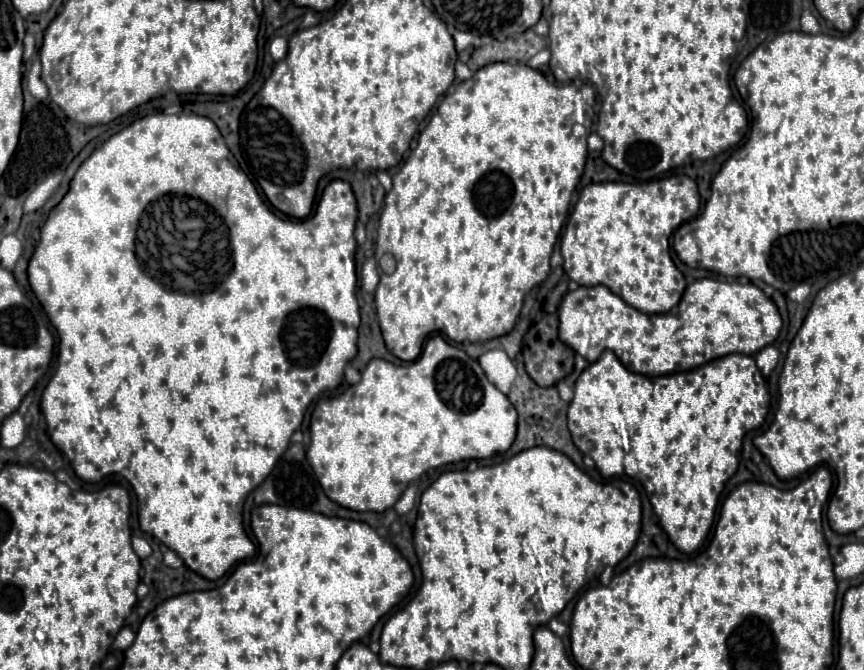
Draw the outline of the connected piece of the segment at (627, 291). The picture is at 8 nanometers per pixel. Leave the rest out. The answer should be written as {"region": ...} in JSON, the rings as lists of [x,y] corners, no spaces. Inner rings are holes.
{"region":[[[688,175],[648,183],[590,183],[582,189],[560,241],[564,271],[578,285],[608,287],[642,313],[668,313],[686,289],[684,275],[670,259],[668,239],[699,210],[698,187]]]}

